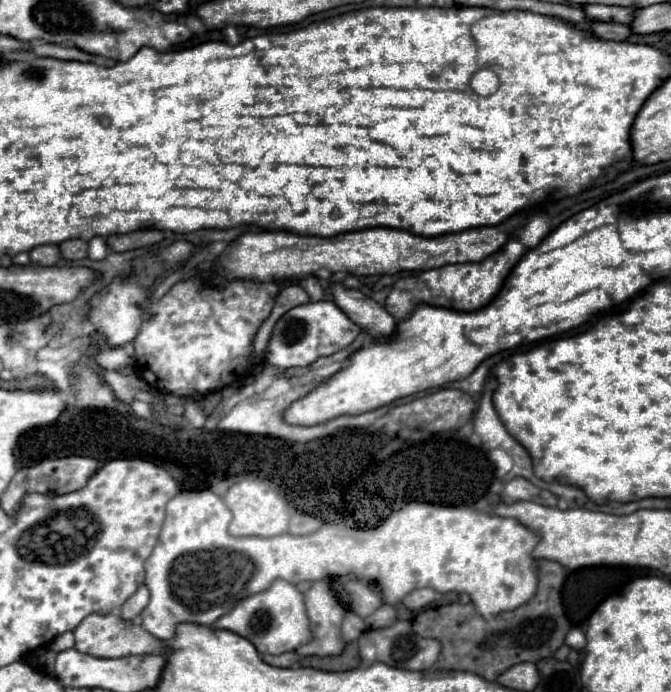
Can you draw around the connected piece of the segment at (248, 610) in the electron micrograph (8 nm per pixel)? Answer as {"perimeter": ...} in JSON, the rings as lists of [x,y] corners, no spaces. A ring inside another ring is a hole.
{"perimeter":[[[276,579],[270,589],[250,595],[242,599],[230,613],[220,617],[214,627],[220,629],[230,629],[248,641],[256,645],[256,649],[272,655],[280,655],[286,651],[294,651],[306,641],[310,641],[310,629],[308,629],[308,617],[306,617],[306,607],[304,607],[304,597],[302,593],[288,581]]]}

